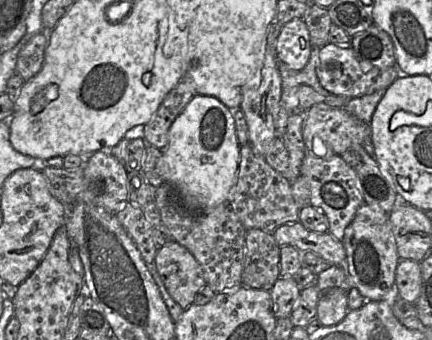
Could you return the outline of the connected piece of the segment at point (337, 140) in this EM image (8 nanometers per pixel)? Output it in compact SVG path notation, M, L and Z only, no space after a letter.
M326 104L313 105L304 114L302 135L307 151L313 152L313 140L318 137L337 155L371 138L370 124L359 120L344 107Z

